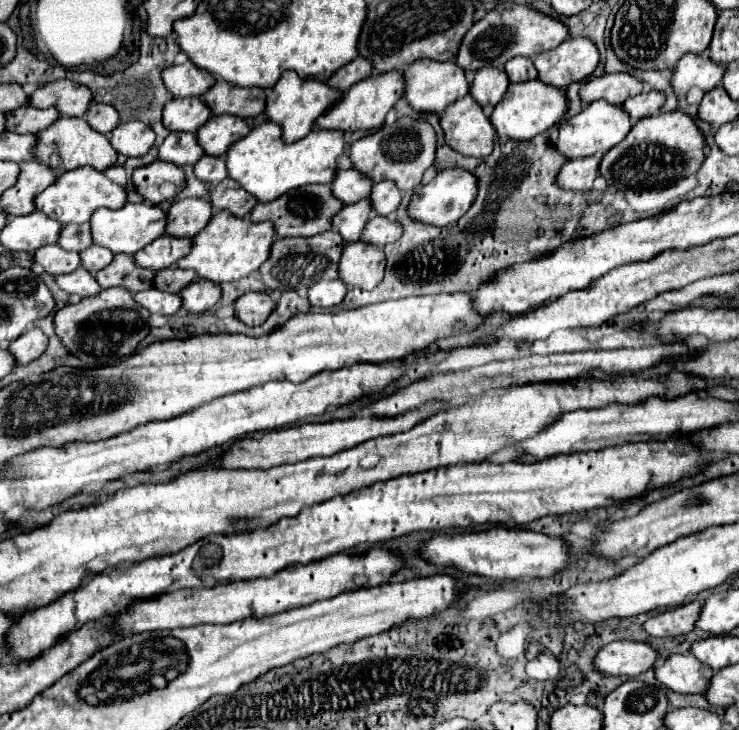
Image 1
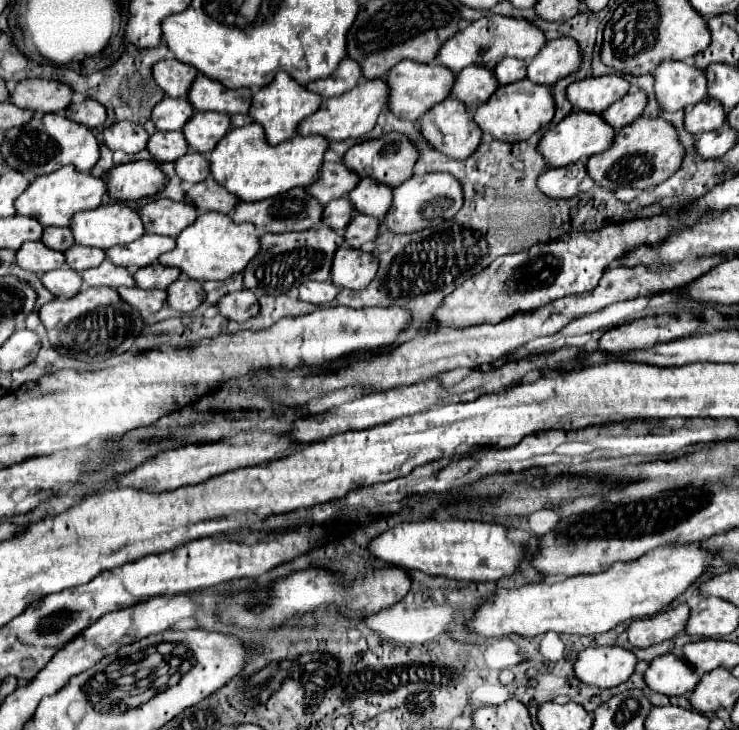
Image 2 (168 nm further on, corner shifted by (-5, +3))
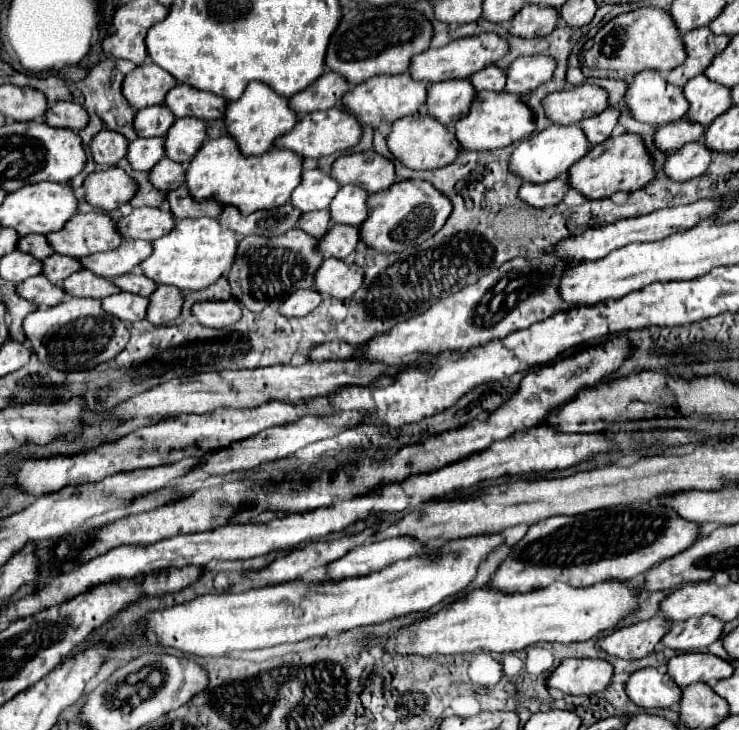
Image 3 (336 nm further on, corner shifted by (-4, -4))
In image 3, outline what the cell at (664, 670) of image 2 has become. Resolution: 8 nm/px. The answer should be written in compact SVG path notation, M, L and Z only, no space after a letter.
M642 668L630 674L626 682L628 698L642 708L670 708L680 702L682 690L656 668Z

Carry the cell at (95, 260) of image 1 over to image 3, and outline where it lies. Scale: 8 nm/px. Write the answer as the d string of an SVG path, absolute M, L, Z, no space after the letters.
M52 254L42 260L42 274L56 286L62 286L62 280L70 276L70 272L78 272L78 260L70 260L58 254Z

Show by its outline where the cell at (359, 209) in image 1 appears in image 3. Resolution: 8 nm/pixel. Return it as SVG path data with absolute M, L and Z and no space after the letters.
M314 210L314 212L300 214L298 226L314 238L322 238L322 234L326 234L326 228L330 228L330 212L328 210Z

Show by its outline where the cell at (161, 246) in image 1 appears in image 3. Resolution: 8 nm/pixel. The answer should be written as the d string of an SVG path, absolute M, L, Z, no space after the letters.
M124 240L118 248L94 256L82 256L78 262L82 270L90 270L96 276L114 280L128 274L132 266L140 264L150 254L150 244L146 240Z

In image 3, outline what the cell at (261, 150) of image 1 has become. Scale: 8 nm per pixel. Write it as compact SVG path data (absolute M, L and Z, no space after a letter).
M230 136L208 140L198 148L186 170L186 188L194 200L216 200L236 206L244 216L286 204L302 178L302 160L294 152L272 148L260 156L242 156Z

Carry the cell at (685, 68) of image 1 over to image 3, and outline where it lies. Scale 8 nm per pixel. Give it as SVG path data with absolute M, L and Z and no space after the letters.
M656 70L638 72L626 88L624 102L632 118L656 126L674 122L686 114L682 88L664 84L664 78Z

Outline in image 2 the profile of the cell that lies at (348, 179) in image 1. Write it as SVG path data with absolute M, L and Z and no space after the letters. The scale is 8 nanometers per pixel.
M323 163L319 181L309 185L307 191L311 191L317 201L327 205L333 199L347 197L347 193L351 193L359 181L361 177L355 171L347 169L345 163Z

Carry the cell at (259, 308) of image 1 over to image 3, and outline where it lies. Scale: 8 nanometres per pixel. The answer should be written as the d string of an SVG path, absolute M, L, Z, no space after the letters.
M236 300L198 302L192 306L192 314L196 316L196 320L200 324L204 324L208 328L222 328L226 324L234 324L242 316L240 304Z

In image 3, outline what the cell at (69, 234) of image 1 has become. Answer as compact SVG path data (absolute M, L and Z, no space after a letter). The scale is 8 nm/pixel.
M24 236L18 240L16 248L22 252L28 252L28 254L34 254L38 260L54 254L54 252L50 252L50 244L46 244L44 236Z

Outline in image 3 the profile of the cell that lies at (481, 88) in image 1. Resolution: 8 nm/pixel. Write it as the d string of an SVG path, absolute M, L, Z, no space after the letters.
M446 80L428 86L426 108L430 116L450 128L458 116L466 116L466 108L470 108L474 96L476 92L468 80Z

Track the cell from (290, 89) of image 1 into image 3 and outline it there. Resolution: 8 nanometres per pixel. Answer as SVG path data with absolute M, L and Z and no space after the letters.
M250 82L240 100L226 104L222 122L244 156L258 156L264 154L270 146L274 146L276 136L288 132L296 124L296 116L286 108L286 100L278 96L272 88L266 88L266 84L262 82Z

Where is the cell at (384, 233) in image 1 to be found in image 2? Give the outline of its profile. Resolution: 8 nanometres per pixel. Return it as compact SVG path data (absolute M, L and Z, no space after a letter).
M357 213L345 231L345 241L351 247L361 249L361 245L375 241L377 235L379 235L379 219Z

